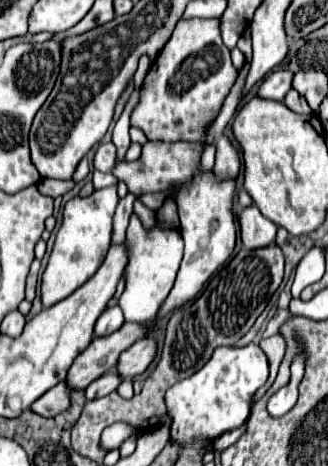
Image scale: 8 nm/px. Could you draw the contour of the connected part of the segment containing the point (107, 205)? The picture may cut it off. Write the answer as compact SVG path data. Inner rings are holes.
M108 186L102 190L94 190L86 198L72 198L64 206L62 226L56 234L56 242L48 260L48 266L42 274L42 306L52 306L64 298L68 298L76 288L80 288L100 266L104 254L112 244L112 216L118 204L116 186Z

